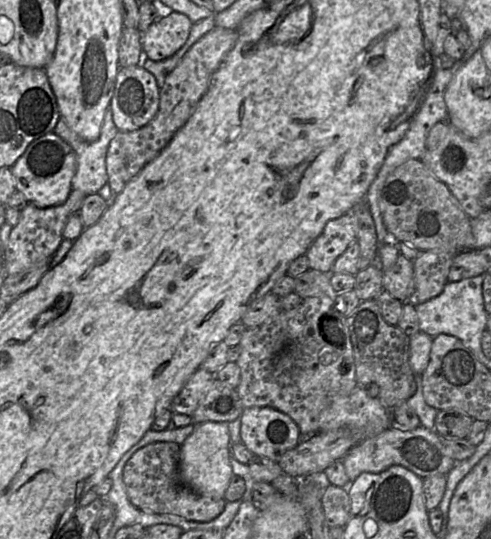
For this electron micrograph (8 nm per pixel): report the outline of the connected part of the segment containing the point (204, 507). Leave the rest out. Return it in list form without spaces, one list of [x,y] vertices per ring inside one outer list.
[[[154,442],[139,449],[123,469],[123,481],[130,502],[138,509],[155,514],[174,514],[188,521],[209,522],[224,510],[224,499],[200,496],[179,481],[180,445]]]

